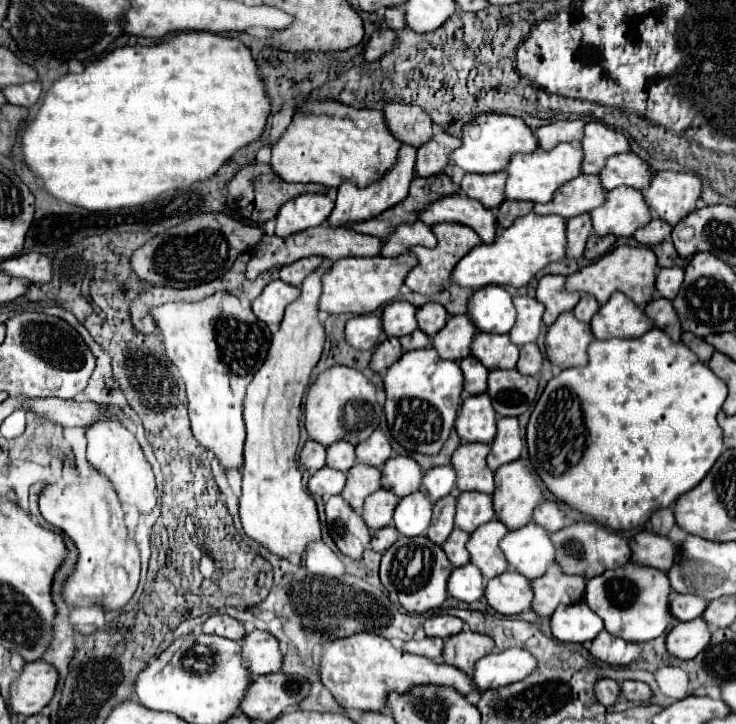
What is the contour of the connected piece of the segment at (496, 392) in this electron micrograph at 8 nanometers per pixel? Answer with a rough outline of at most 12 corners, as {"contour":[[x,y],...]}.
{"contour":[[516,369],[488,375],[498,415],[518,417],[536,403],[536,377]]}

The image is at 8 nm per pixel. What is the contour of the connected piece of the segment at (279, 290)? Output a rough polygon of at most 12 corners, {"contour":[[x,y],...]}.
{"contour":[[274,279],[254,299],[252,311],[266,325],[280,323],[300,289]]}

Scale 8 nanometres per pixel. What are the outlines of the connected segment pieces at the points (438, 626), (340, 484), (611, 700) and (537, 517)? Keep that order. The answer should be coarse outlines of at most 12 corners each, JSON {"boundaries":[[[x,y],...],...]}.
{"boundaries":[[[434,615],[424,623],[426,635],[448,637],[460,633],[464,621]],[[322,467],[310,477],[312,495],[332,497],[344,489],[346,475]],[[614,679],[596,683],[596,697],[604,707],[620,699],[620,683]],[[542,501],[532,515],[548,533],[564,527],[556,501]]]}

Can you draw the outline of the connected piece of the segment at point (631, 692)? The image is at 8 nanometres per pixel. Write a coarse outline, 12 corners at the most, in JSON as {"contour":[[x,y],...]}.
{"contour":[[624,681],[622,695],[628,701],[650,703],[650,685]]}

